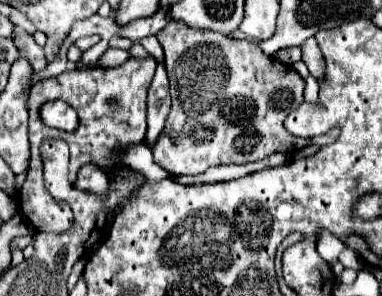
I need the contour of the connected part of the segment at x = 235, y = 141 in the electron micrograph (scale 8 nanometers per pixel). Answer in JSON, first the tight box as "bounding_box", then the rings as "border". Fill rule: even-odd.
{"bounding_box":[153,21,331,175],"border":[[[169,21],[157,39],[165,51],[173,107],[153,155],[171,175],[199,175],[215,165],[241,165],[273,153],[291,155],[313,143],[331,143],[323,137],[297,139],[283,127],[289,111],[303,103],[305,81],[291,65],[261,53],[255,43],[193,29],[183,21]]]}

